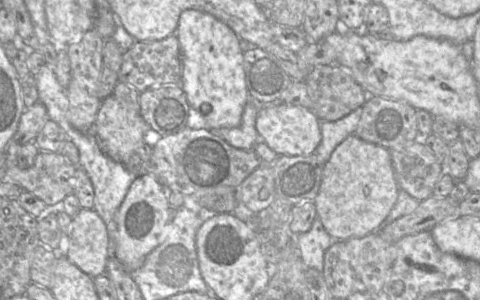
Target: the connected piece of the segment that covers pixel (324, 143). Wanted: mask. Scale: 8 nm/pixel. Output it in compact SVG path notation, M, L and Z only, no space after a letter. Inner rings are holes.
M362 107L336 121L320 121L322 140L314 153L319 160L326 163L336 147L355 133L361 114Z

